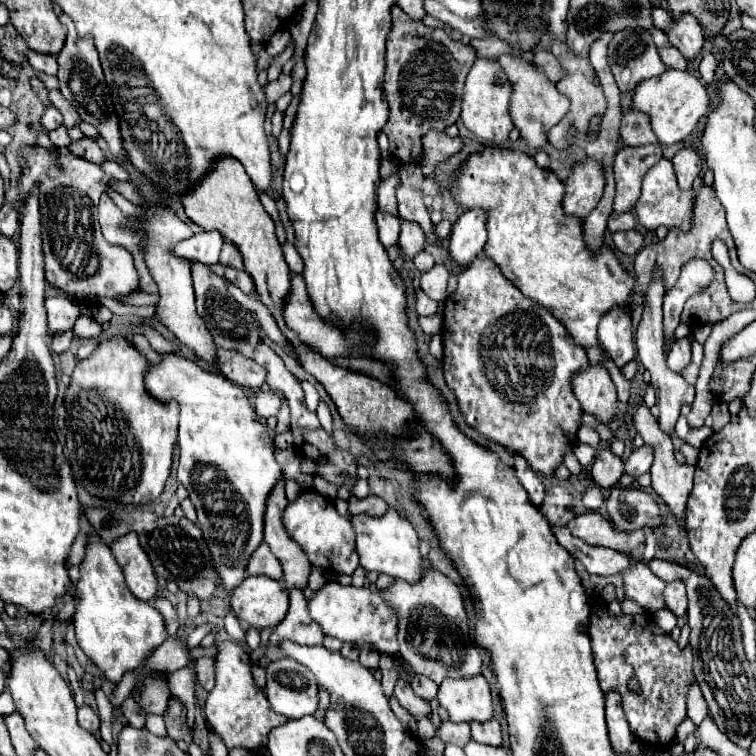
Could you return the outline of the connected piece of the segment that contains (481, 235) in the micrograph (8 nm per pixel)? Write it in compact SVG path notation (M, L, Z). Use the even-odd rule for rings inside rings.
M480 208L464 212L456 224L452 226L450 234L450 254L452 260L466 268L482 250L486 244L486 214Z

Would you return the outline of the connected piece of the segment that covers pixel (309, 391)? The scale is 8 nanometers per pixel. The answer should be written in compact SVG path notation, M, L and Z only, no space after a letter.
M302 382L302 388L304 388L304 392L306 392L306 406L312 410L312 412L316 412L316 406L318 406L318 402L320 402L320 396L318 396L318 390L310 384L310 382Z

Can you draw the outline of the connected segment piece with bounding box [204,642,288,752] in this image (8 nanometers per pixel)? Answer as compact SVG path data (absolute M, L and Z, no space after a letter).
M234 642L220 644L220 650L216 654L216 686L206 698L204 712L210 728L224 738L228 750L240 746L250 752L258 752L266 748L268 732L288 722L286 716L276 714L270 708L264 692L254 684L250 654Z

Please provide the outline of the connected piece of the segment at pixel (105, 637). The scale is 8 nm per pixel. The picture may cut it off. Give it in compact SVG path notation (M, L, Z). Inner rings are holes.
M90 532L86 560L82 562L82 578L78 582L78 598L80 598L80 602L76 606L76 614L72 620L74 628L76 628L76 640L78 640L80 648L84 650L84 654L100 668L100 672L104 674L104 678L108 682L120 682L126 672L136 672L136 670L144 668L148 664L148 658L154 654L154 648L158 648L168 638L162 614L152 604L140 602L138 598L132 596L132 592L128 592L122 570L120 570L118 562L114 560L112 550L100 540L100 536L96 532ZM118 600L122 600L120 610L118 610L118 606L114 606ZM98 602L104 602L104 606L100 608Z

